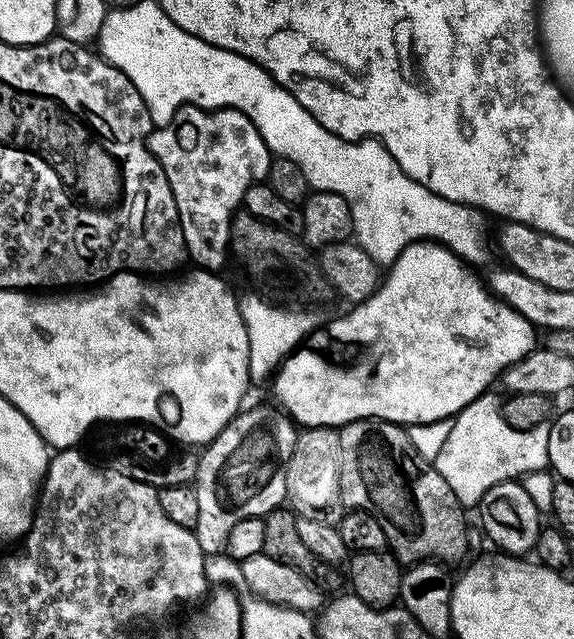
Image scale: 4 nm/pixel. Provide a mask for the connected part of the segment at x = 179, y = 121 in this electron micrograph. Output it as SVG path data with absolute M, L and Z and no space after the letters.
M186 104L177 110L170 122L153 127L148 137L148 149L162 166L166 182L174 194L178 206L178 222L182 226L182 238L186 242L187 259L193 260L197 269L216 272L230 256L230 226L232 218L244 203L244 195L250 185L263 181L273 162L273 155L266 146L262 134L236 108L199 108Z

